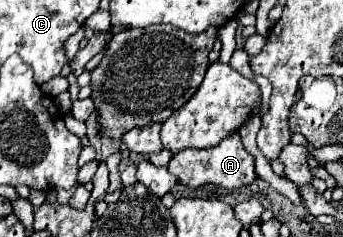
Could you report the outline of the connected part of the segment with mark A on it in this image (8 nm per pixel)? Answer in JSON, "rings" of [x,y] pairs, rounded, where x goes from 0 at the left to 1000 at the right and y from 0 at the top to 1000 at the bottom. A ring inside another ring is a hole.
{"rings":[[[697,565],[662,574],[662,591],[644,591],[627,624],[592,624],[592,633],[545,624],[534,641],[516,641],[516,650],[504,650],[487,709],[504,743],[516,743],[516,759],[528,776],[539,776],[551,793],[580,793],[592,776],[638,776],[662,802],[685,802],[685,793],[732,776],[749,751],[743,675],[708,624],[708,599],[703,599]]]}

